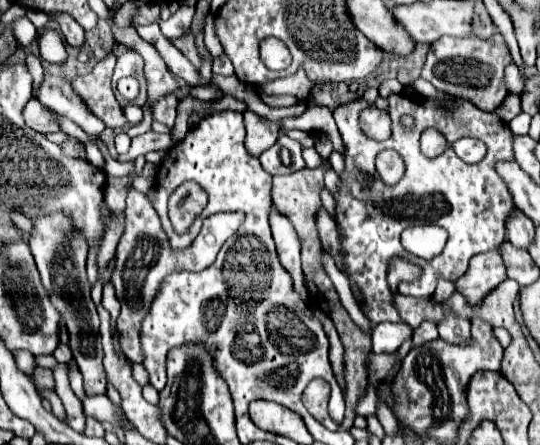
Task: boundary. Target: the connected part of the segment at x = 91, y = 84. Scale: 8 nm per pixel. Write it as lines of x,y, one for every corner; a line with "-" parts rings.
108,51
108,55
88,75
76,77
72,81
72,87
76,93
82,95
92,113
100,117
108,127
126,127
128,121
124,117
122,105
116,101
114,91
110,87
114,65
116,55

